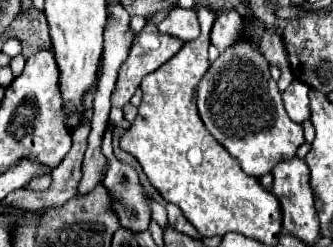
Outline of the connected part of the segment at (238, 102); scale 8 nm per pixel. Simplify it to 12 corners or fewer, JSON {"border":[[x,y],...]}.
{"border":[[248,30],[206,72],[198,112],[254,178],[294,158],[288,118]]}

